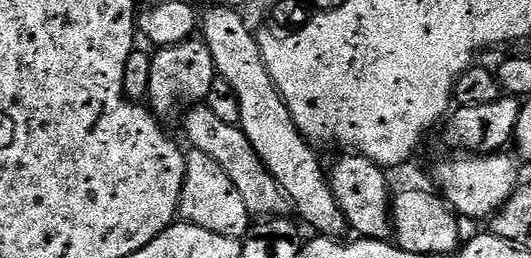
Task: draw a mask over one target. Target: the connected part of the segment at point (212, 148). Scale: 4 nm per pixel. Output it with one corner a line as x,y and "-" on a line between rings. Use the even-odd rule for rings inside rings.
207,105
190,107
193,108
185,115
185,135
189,138
190,143
188,146
199,153
207,153
207,157
211,157
211,161
215,161
219,165
219,169
223,169
223,173
227,173
227,177
231,177
231,185
235,185
235,189
239,189
239,197
243,197
243,205
247,205
250,216
256,217
258,220
288,216
291,204
287,193
283,193
283,189
275,181
275,177
271,177
271,173
267,173
263,161
259,161
259,153
255,153
255,148
251,146
251,141
247,141
240,126
227,125
227,121
219,121
219,117
215,117
215,113
211,113
211,109

